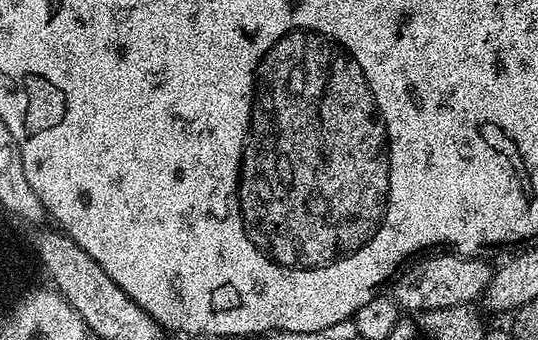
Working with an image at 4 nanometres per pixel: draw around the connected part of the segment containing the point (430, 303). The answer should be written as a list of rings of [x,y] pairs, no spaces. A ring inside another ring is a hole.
[[[440,252],[437,254],[440,254],[437,258],[424,256],[416,260],[421,260],[421,262],[413,261],[391,283],[391,286],[393,285],[392,290],[390,289],[391,297],[396,299],[396,304],[401,311],[437,310],[438,308],[472,304],[475,303],[475,298],[479,299],[487,290],[494,270],[493,267],[490,268],[483,262],[485,260],[483,257],[461,256],[455,252]]]

